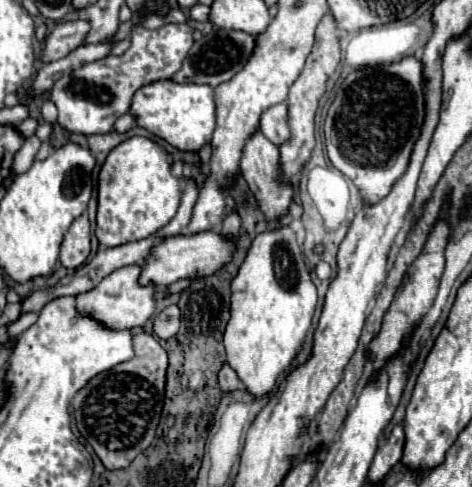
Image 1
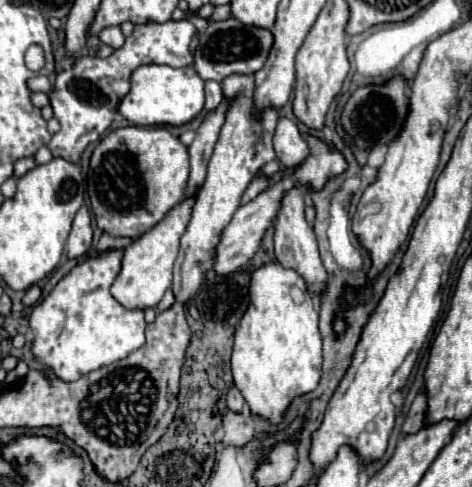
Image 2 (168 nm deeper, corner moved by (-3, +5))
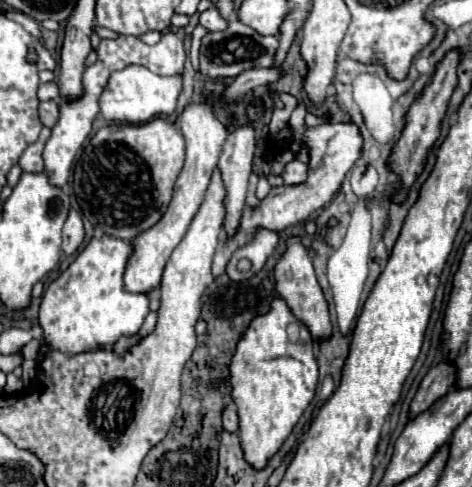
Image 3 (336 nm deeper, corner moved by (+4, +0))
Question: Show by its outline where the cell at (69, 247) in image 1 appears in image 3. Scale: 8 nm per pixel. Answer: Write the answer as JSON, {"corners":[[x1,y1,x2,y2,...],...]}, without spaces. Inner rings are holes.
{"corners":[[70,209,70,215,64,223,64,233,62,233,62,249,66,255,72,255,84,241,84,225,80,215]]}

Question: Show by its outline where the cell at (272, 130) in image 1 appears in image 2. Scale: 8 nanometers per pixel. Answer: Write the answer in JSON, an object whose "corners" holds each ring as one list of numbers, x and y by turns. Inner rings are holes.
{"corners":[[279,116,279,122,273,134,273,146,279,162,287,168,303,162,309,154,309,146,299,134,297,124,285,116]]}

